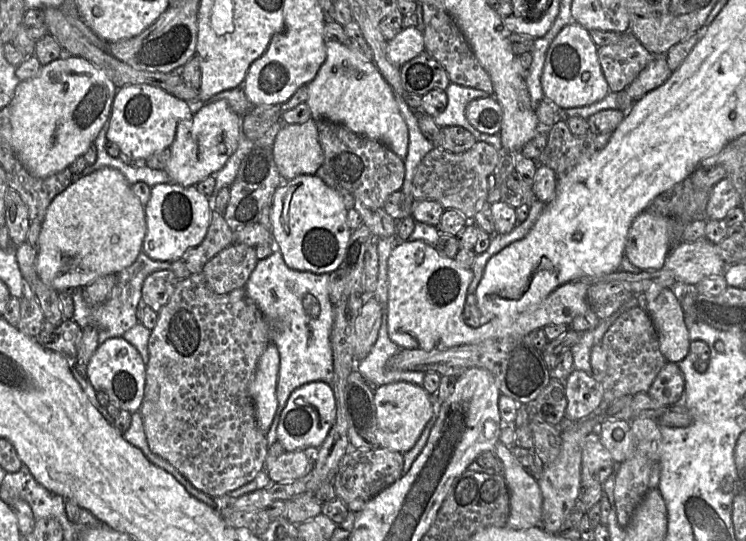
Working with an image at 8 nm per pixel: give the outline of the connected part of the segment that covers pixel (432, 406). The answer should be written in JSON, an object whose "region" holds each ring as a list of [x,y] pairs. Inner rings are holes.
{"region":[[[394,382],[375,388],[376,436],[381,448],[399,453],[409,451],[418,441],[428,421],[436,416],[436,395],[431,395],[421,386],[408,382]]]}

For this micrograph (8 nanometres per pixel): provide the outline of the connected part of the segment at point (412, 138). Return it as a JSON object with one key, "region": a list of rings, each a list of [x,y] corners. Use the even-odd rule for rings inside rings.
{"region":[[[396,95],[396,100],[409,130],[408,151],[404,159],[405,178],[400,190],[407,198],[412,196],[412,181],[416,168],[425,155],[434,148],[434,144],[421,133],[418,114],[411,110],[404,97]]]}

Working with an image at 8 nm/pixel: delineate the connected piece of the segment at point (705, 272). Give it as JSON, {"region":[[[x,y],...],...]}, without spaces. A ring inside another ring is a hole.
{"region":[[[702,238],[694,242],[677,242],[663,268],[676,276],[679,285],[694,287],[704,278],[723,274],[726,267],[717,246]]]}

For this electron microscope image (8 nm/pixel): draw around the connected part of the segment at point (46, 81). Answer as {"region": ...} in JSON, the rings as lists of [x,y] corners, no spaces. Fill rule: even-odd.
{"region":[[[63,54],[42,66],[29,80],[20,82],[10,101],[12,147],[23,166],[36,177],[47,177],[68,166],[95,144],[95,138],[108,122],[117,87],[106,73],[89,60]]]}

